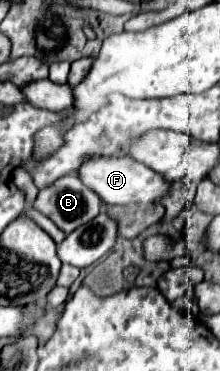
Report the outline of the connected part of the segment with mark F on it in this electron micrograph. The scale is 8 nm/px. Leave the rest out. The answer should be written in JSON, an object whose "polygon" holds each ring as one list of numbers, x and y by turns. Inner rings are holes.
{"polygon":[[100,155,100,157,88,157,86,163,78,169,80,181,90,187,102,201,114,203,114,205,126,205,126,203,148,203,148,201,160,201,160,197,168,191,168,181,162,179,158,173,146,169,142,163,126,157,126,155]]}

